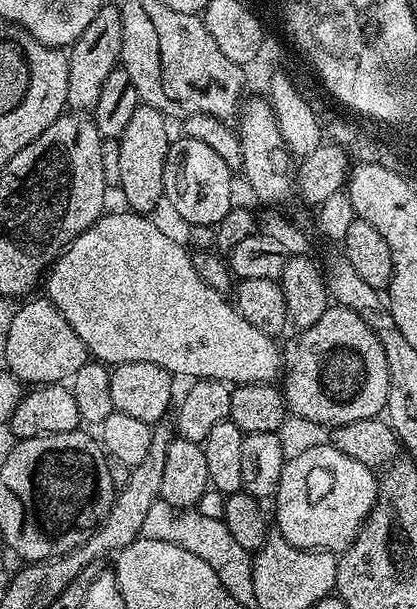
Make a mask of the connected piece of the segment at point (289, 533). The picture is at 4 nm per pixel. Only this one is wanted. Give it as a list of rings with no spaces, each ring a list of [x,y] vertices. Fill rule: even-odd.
[[[330,444],[308,446],[285,461],[276,489],[274,526],[290,544],[303,550],[343,552],[356,538],[376,502],[378,478],[373,467],[338,452]]]

